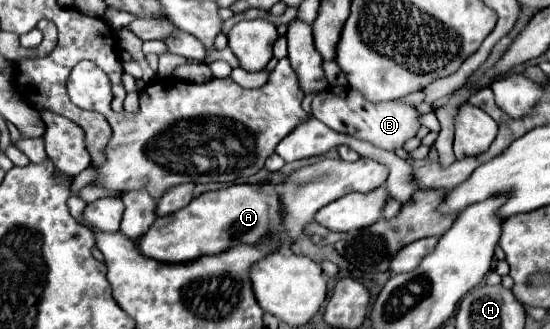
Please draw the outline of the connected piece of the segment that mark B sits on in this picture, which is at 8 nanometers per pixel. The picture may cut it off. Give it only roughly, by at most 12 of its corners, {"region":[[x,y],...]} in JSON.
{"region":[[348,86],[312,100],[312,116],[340,134],[398,150],[420,112],[402,100],[374,104]]}

